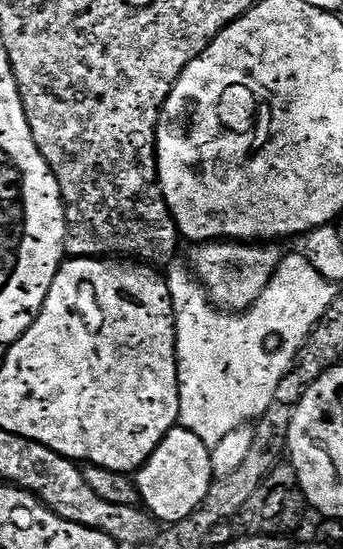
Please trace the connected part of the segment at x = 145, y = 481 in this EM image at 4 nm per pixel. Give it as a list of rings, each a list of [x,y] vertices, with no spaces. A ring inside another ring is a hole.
[[[181,426],[170,430],[156,452],[137,471],[135,482],[143,507],[163,525],[174,525],[202,506],[215,476],[209,443],[200,440],[191,430]]]

